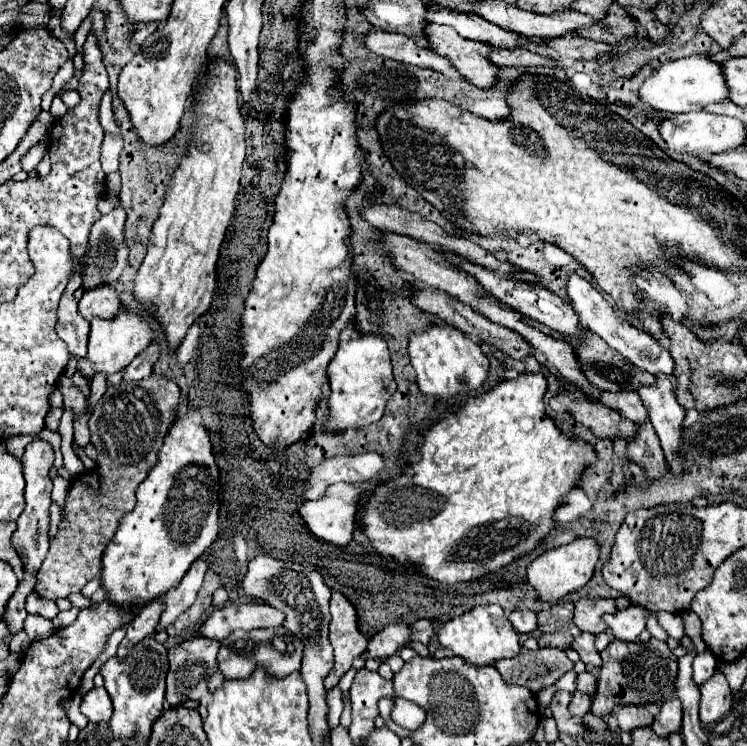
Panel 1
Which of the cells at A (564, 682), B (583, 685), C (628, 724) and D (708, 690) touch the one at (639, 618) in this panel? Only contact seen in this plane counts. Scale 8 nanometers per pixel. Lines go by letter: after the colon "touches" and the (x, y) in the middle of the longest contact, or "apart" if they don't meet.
A: apart
B: apart
C: apart
D: apart

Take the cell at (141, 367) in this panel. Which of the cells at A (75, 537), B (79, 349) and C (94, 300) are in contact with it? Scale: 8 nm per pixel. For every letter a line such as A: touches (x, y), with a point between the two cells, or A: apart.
A: touches (137, 380)
B: apart
C: apart

